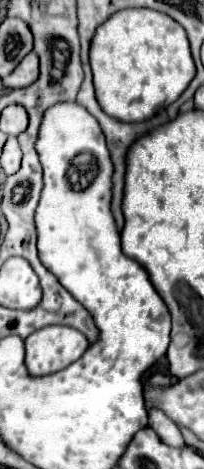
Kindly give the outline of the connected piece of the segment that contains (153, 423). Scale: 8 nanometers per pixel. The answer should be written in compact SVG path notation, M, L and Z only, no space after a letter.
M150 412L150 422L148 426L152 430L156 430L156 434L160 436L160 440L166 444L166 446L172 446L172 448L184 448L186 442L184 442L184 436L180 432L180 428L166 420L166 416L162 416L162 412Z

